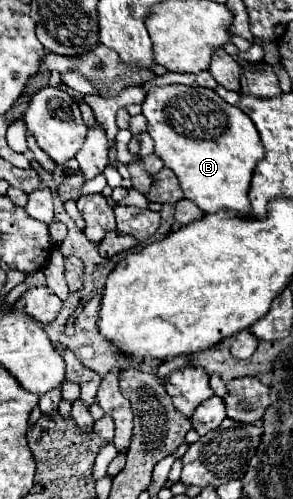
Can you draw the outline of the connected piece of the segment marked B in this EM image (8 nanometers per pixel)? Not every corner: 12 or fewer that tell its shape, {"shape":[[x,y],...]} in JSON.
{"shape":[[151,88],[153,154],[205,214],[249,218],[263,146],[215,90]]}

